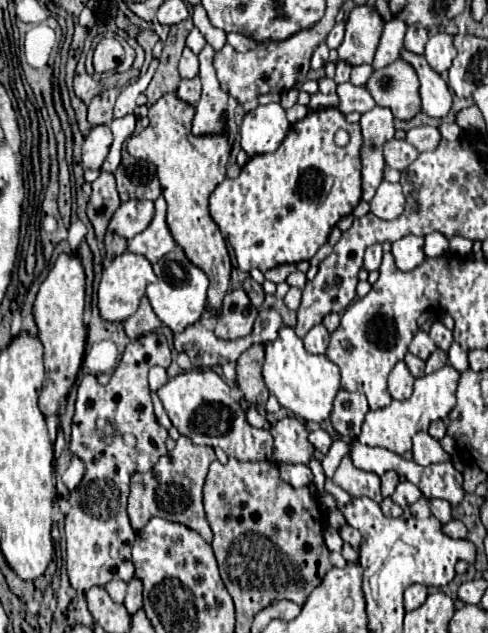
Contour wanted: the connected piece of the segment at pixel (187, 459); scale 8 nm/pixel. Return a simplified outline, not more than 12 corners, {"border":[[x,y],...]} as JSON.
{"border":[[180,436],[150,472],[134,474],[128,516],[186,524],[206,542],[202,506],[210,446]]}

